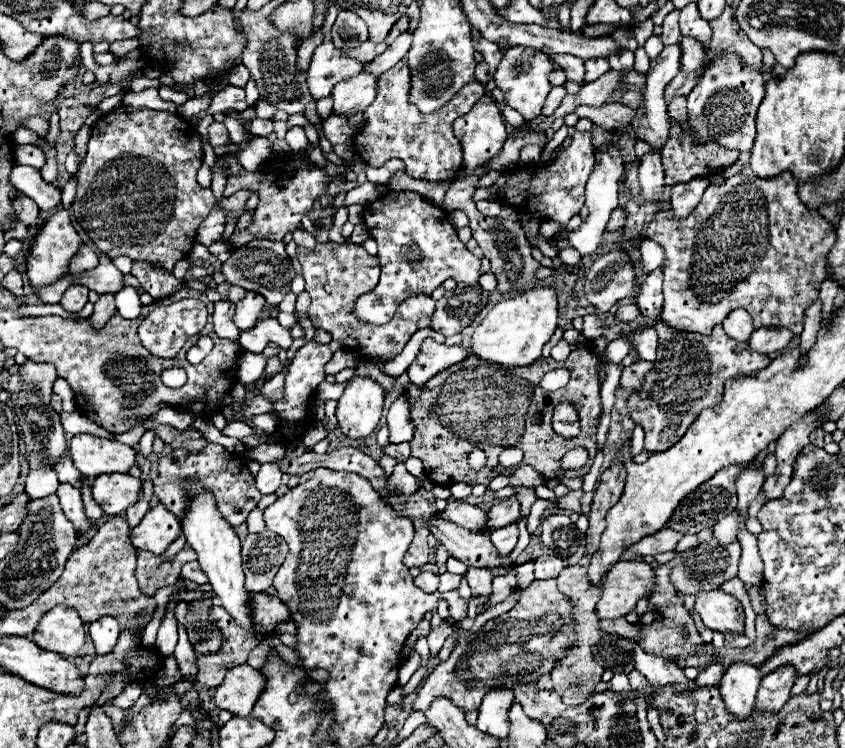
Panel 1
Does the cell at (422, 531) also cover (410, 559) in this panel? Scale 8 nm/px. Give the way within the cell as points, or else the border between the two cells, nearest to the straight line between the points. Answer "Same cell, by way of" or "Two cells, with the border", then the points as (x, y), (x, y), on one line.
Same cell, by way of (413, 559)

